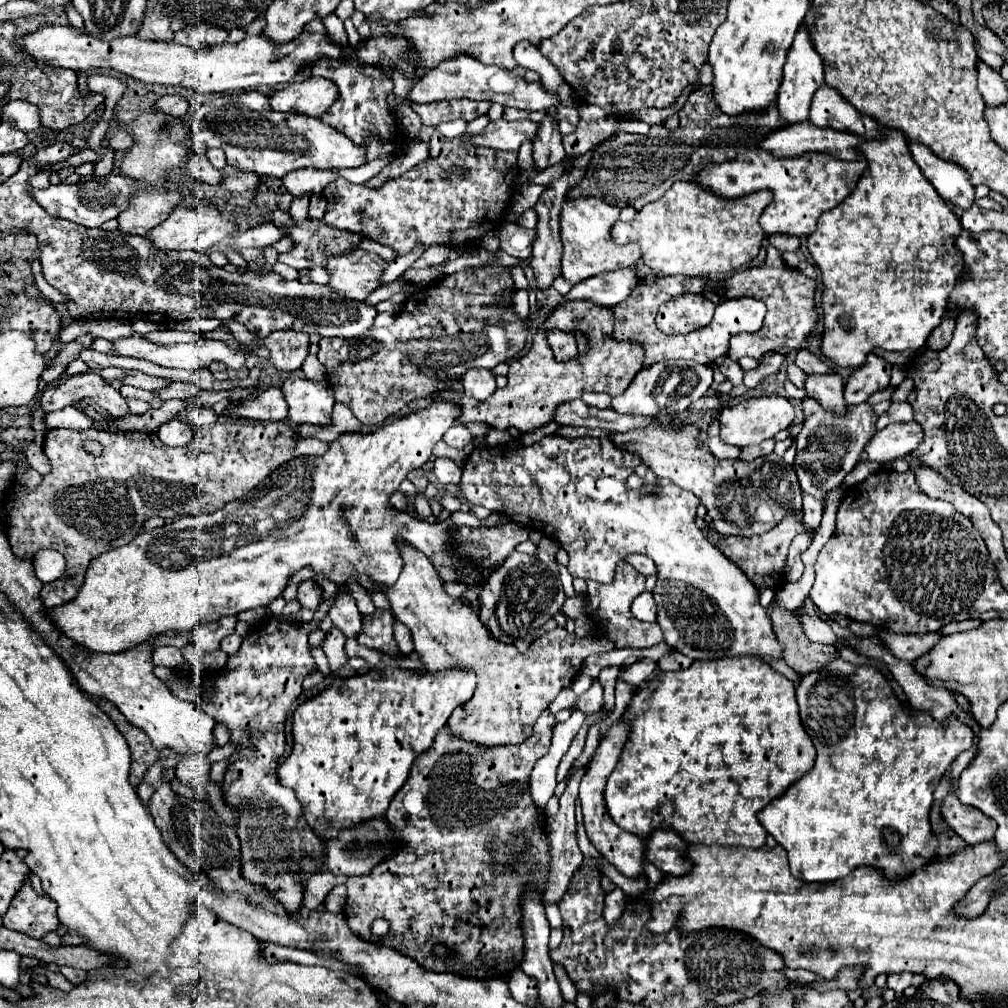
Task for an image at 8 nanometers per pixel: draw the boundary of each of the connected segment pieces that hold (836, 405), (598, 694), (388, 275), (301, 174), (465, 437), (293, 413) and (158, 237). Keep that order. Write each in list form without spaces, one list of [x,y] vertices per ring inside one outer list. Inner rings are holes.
[[[835,372],[825,376],[807,376],[805,392],[835,416],[847,412],[847,402],[843,400],[843,380]]]
[[[589,690],[583,696],[579,696],[577,710],[583,710],[587,716],[591,716],[601,706],[603,706],[603,690]]]
[[[415,246],[411,252],[407,252],[407,254],[403,254],[403,256],[397,256],[393,262],[389,262],[387,272],[385,272],[385,276],[383,276],[383,284],[397,280],[405,270],[409,270],[411,264],[413,264],[417,258],[421,258],[423,250],[425,250],[423,246]]]
[[[303,168],[299,172],[289,172],[287,176],[281,178],[283,186],[287,188],[287,192],[291,192],[293,196],[301,196],[301,194],[321,194],[323,188],[337,176],[343,176],[343,170],[315,170],[315,168]]]
[[[455,424],[451,430],[447,430],[447,434],[443,436],[443,440],[447,444],[451,444],[453,448],[465,448],[471,442],[471,432],[463,426],[463,424]]]
[[[287,378],[283,384],[283,394],[289,404],[289,420],[293,424],[313,422],[325,426],[331,422],[331,406],[329,398],[333,398],[333,388],[327,380],[313,382],[307,378]]]
[[[201,204],[199,208],[181,208],[177,206],[169,218],[159,224],[157,228],[153,228],[149,234],[147,234],[147,240],[151,240],[155,244],[155,248],[159,248],[159,252],[183,252],[183,250],[195,250],[195,252],[205,252],[209,250],[213,244],[217,244],[219,240],[227,238],[229,234],[233,234],[237,230],[237,226],[227,220],[227,218],[221,218],[221,214],[217,212],[215,206],[207,206],[207,204]]]

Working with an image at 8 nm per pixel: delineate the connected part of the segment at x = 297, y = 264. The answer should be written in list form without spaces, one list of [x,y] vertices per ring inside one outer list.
[[[273,210],[267,214],[267,222],[279,226],[279,228],[285,228],[285,234],[293,240],[293,250],[287,252],[287,254],[279,254],[279,262],[283,264],[289,264],[297,270],[311,270],[313,266],[323,266],[323,260],[327,260],[327,256],[335,256],[335,252],[355,252],[359,242],[365,240],[365,236],[359,236],[359,234],[353,234],[353,232],[343,232],[339,228],[329,228],[325,220],[293,220],[289,216],[289,212],[283,212],[283,210]]]

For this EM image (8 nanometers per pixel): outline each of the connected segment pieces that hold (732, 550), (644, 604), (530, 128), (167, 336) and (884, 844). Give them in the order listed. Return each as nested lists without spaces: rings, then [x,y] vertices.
[[[793,512],[791,516],[785,516],[773,530],[769,530],[763,536],[751,536],[751,538],[727,536],[723,542],[717,544],[717,548],[729,560],[733,560],[759,590],[765,590],[767,586],[775,588],[777,584],[783,582],[783,570],[785,570],[785,564],[787,564],[789,544],[801,532],[805,532],[805,528],[803,528],[803,512]]]
[[[651,592],[639,594],[635,598],[631,610],[633,610],[637,620],[643,620],[643,622],[655,622],[657,620],[657,610],[655,610],[655,602],[653,602],[653,594]]]
[[[497,120],[497,122],[493,122],[493,128],[495,128],[493,148],[517,152],[525,140],[535,140],[539,124],[531,122],[531,120],[517,120],[517,122]]]
[[[163,330],[163,332],[151,332],[151,334],[145,334],[145,338],[149,338],[151,342],[157,342],[157,344],[175,344],[175,342],[197,342],[197,340],[203,340],[205,336],[199,334],[199,332]]]
[[[841,658],[831,662],[825,670],[821,672],[811,672],[801,676],[801,682],[797,684],[797,702],[799,702],[799,712],[801,712],[801,722],[805,732],[811,736],[815,750],[817,750],[817,760],[813,770],[803,776],[799,782],[795,782],[781,798],[775,798],[767,808],[759,812],[759,822],[761,826],[777,840],[787,850],[789,856],[789,870],[795,878],[803,882],[835,882],[845,878],[849,872],[853,872],[859,866],[873,866],[881,870],[891,882],[903,880],[905,876],[911,876],[915,870],[923,870],[929,862],[937,858],[937,836],[931,830],[929,822],[929,810],[933,804],[933,792],[941,780],[941,776],[947,772],[951,762],[965,750],[971,748],[973,744],[973,730],[965,724],[961,724],[957,718],[951,718],[947,726],[941,726],[937,720],[933,720],[927,712],[919,712],[913,708],[915,716],[911,718],[911,712],[907,712],[897,696],[893,694],[887,678],[873,666],[853,666]]]

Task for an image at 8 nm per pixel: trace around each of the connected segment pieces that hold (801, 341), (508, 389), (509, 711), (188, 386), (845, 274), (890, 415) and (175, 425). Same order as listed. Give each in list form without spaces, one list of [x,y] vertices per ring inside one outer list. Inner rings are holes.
[[[773,246],[767,248],[767,258],[761,266],[743,268],[735,272],[729,280],[723,282],[723,288],[725,288],[727,298],[753,296],[765,302],[767,306],[767,316],[765,316],[761,332],[757,334],[742,332],[731,338],[731,348],[727,354],[731,360],[739,360],[743,356],[751,356],[759,360],[767,352],[789,354],[793,350],[801,350],[813,336],[811,332],[815,332],[817,328],[817,322],[819,322],[819,316],[815,312],[817,282],[813,278],[807,278],[799,270],[787,266],[781,258],[781,252]]]
[[[565,302],[547,314],[543,326],[533,334],[533,346],[521,358],[509,362],[509,382],[503,390],[493,392],[487,400],[473,400],[469,396],[459,396],[453,392],[451,402],[461,406],[457,422],[485,422],[497,430],[517,428],[519,432],[535,432],[537,428],[553,422],[553,410],[561,404],[581,398],[585,392],[605,392],[609,396],[619,396],[627,390],[635,374],[643,366],[643,348],[631,342],[613,340],[613,320],[611,308],[595,306],[591,302]],[[559,328],[567,332],[585,332],[589,336],[589,354],[577,356],[571,362],[557,362],[547,344],[547,330]]]
[[[403,546],[403,560],[405,566],[401,570],[399,580],[385,590],[385,596],[391,604],[393,616],[397,620],[401,620],[413,634],[413,644],[415,644],[415,652],[421,656],[421,662],[425,666],[427,672],[435,672],[435,670],[447,670],[447,668],[463,668],[463,670],[471,670],[477,676],[477,690],[475,696],[469,704],[465,704],[463,708],[457,708],[451,718],[447,720],[449,730],[471,744],[477,746],[485,746],[485,748],[495,748],[495,746],[517,746],[521,742],[525,742],[531,734],[533,734],[533,724],[535,720],[541,716],[543,710],[549,708],[549,704],[557,698],[557,694],[563,688],[569,688],[573,684],[573,678],[581,672],[583,660],[589,654],[601,654],[607,650],[613,650],[615,644],[611,644],[611,640],[603,640],[601,638],[577,638],[575,634],[569,634],[565,628],[555,628],[551,632],[547,632],[543,638],[535,640],[527,652],[519,652],[513,644],[503,644],[491,638],[491,632],[479,622],[477,614],[473,612],[473,608],[461,600],[455,600],[451,596],[447,596],[447,592],[443,590],[443,580],[439,578],[437,570],[431,566],[429,558],[425,554],[421,554],[419,550],[411,548],[411,546]]]
[[[171,380],[171,384],[167,384],[167,388],[159,388],[159,392],[155,392],[155,396],[159,400],[171,400],[171,398],[191,398],[199,392],[199,386],[195,382],[177,382]]]
[[[879,128],[879,134],[879,140],[869,140],[859,146],[859,152],[867,160],[867,172],[863,172],[853,194],[843,204],[825,212],[819,218],[817,230],[807,240],[825,286],[821,302],[825,314],[821,352],[833,364],[847,368],[863,366],[867,354],[877,346],[889,352],[923,348],[927,336],[941,324],[947,312],[947,296],[963,270],[963,254],[955,248],[955,240],[963,230],[959,218],[943,204],[941,196],[931,188],[931,182],[919,172],[919,166],[911,158],[907,136],[895,128]],[[925,244],[937,248],[939,256],[935,262],[919,260],[917,252]],[[841,316],[847,316],[849,322],[853,320],[853,326],[847,326],[849,330],[839,324]]]
[[[897,402],[897,404],[891,404],[885,414],[879,416],[875,426],[877,426],[877,430],[881,430],[881,428],[885,428],[891,422],[909,422],[911,418],[913,418],[911,404],[909,402]]]
[[[173,418],[157,430],[157,436],[167,446],[183,446],[183,444],[189,444],[189,440],[193,438],[193,430],[185,422]]]

